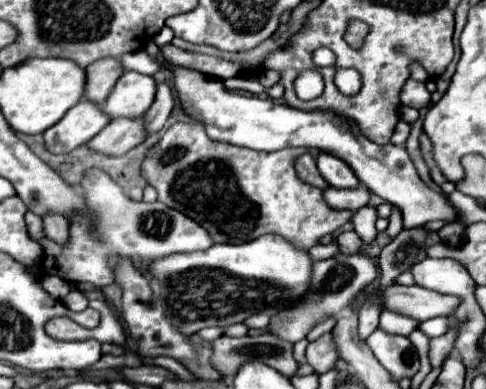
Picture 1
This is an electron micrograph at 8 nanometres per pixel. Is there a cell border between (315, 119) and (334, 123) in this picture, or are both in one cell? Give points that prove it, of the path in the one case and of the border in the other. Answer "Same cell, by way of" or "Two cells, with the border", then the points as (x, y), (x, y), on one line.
Same cell, by way of (326, 118)

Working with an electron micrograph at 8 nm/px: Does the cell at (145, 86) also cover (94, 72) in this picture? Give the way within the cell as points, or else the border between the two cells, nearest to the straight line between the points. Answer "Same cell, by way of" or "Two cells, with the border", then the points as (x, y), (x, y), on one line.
Two cells, with the border (102, 105), (113, 90), (119, 77), (122, 77), (124, 71)

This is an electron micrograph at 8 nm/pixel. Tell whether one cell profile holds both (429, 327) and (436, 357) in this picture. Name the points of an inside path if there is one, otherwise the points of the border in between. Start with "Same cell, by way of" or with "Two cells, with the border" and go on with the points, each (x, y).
Two cells, with the border (430, 338), (440, 337), (441, 335), (447, 333), (448, 330), (450, 330)

